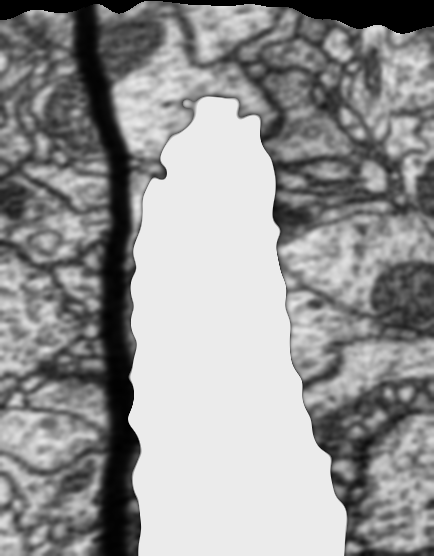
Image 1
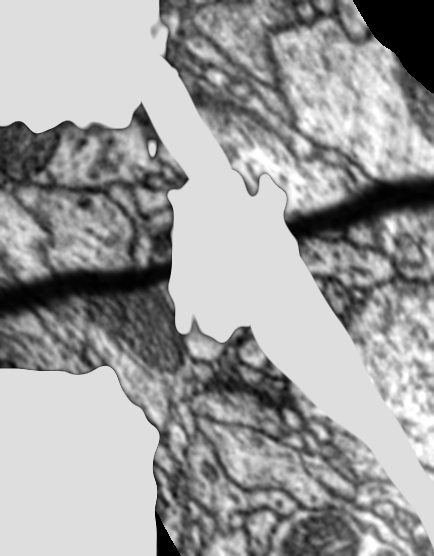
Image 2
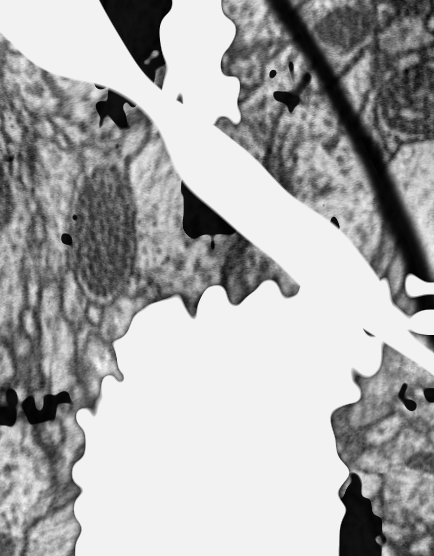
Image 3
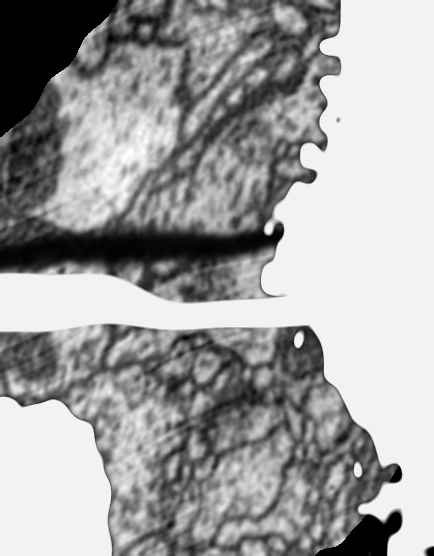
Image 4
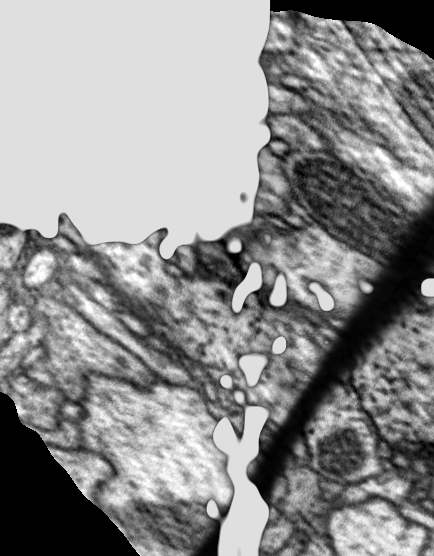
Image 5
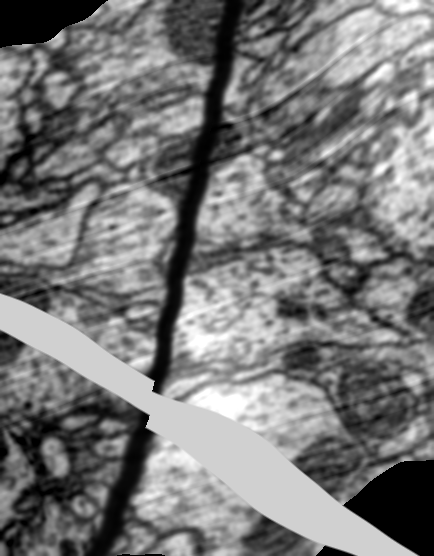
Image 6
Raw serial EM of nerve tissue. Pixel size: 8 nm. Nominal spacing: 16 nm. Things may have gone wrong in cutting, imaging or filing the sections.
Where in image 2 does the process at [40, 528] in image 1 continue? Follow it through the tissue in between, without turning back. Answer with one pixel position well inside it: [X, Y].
[208, 522]

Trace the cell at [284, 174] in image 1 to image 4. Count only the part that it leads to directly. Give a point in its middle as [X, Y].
[256, 79]

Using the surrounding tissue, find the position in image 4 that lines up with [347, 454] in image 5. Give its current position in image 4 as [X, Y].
[30, 366]

